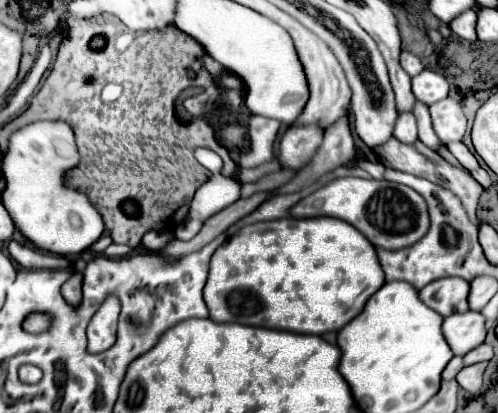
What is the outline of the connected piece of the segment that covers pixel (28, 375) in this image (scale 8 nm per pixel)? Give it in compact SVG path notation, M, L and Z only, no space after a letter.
M22 365L20 367L20 379L24 383L38 383L42 379L42 369L36 365Z

